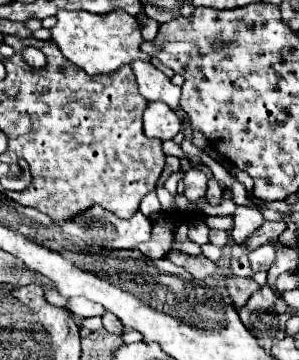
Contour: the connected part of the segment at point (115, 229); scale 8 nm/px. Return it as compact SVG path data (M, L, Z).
M93 207L93 209L87 209L85 213L81 213L81 217L79 215L73 217L71 223L59 221L59 225L63 227L63 231L67 235L79 237L87 245L103 247L103 249L137 249L139 243L143 243L151 237L151 221L139 211L131 219L119 219L119 217L115 217L113 213L107 213L101 207Z

